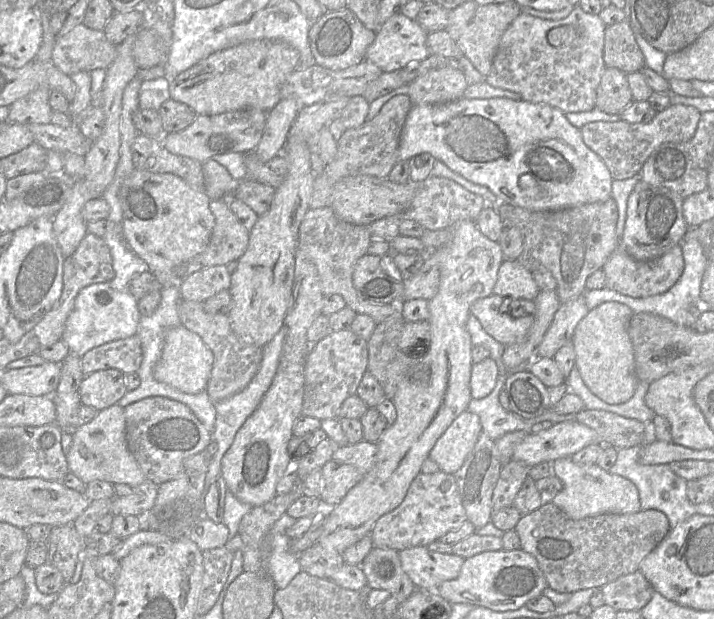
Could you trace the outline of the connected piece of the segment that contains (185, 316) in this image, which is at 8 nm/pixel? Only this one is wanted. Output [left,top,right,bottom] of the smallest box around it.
[178,300,263,404]

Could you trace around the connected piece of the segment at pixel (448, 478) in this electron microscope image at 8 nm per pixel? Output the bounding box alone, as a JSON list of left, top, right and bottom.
[370,470,467,551]

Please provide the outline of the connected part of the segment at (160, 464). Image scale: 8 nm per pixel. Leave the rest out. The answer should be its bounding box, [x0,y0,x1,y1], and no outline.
[124,396,211,485]

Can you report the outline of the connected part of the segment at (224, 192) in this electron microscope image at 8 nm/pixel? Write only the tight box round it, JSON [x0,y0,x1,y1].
[202,159,241,200]

